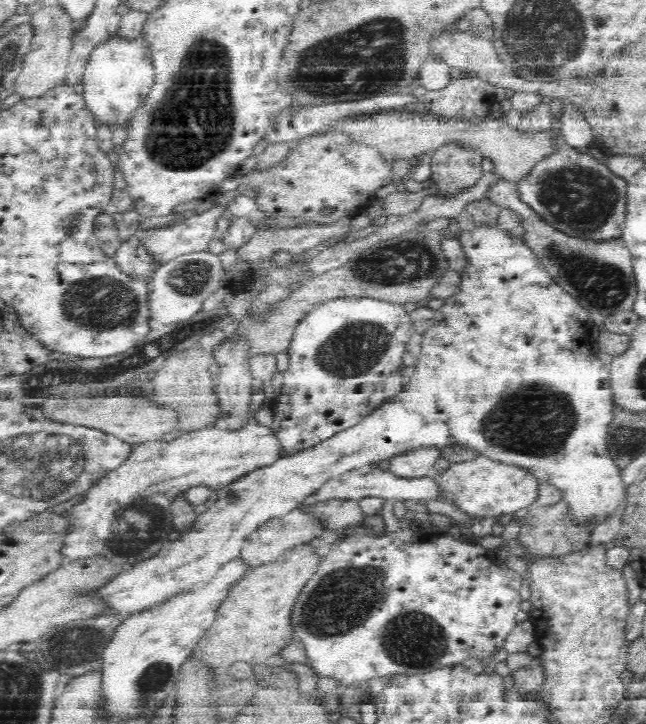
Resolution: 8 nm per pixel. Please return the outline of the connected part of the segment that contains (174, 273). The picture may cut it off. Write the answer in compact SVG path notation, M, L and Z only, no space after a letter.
M210 249L192 251L165 263L159 263L154 276L150 280L147 294L149 312L162 324L186 320L202 311L203 302L220 288L223 288L223 268L220 256Z

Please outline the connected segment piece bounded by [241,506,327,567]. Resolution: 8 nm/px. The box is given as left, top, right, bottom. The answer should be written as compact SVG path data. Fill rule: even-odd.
M303 506L294 508L284 516L270 517L270 520L266 520L266 523L262 524L258 530L246 536L241 548L241 556L250 560L251 566L254 567L268 564L268 562L278 559L278 556L281 556L285 550L319 538L326 528L327 524L325 524L323 516L309 512Z

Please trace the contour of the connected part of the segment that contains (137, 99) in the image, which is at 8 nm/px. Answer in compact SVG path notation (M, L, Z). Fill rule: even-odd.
M119 30L104 38L92 52L84 67L82 80L83 98L95 119L106 125L124 126L131 114L144 102L155 84L156 69L152 48L144 34L136 37L123 36Z

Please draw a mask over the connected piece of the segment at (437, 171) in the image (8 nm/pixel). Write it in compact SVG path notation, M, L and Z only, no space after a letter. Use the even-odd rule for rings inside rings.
M461 146L440 147L432 152L430 170L438 181L435 189L441 196L452 196L475 185L482 177L482 157L477 152Z

